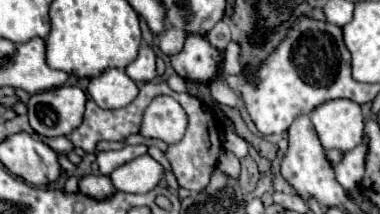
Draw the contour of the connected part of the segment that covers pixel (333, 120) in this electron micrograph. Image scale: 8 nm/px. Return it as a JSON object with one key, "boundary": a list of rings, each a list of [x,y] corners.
{"boundary":[[[334,99],[316,107],[310,119],[326,149],[350,151],[360,143],[364,133],[362,109],[348,99]]]}

